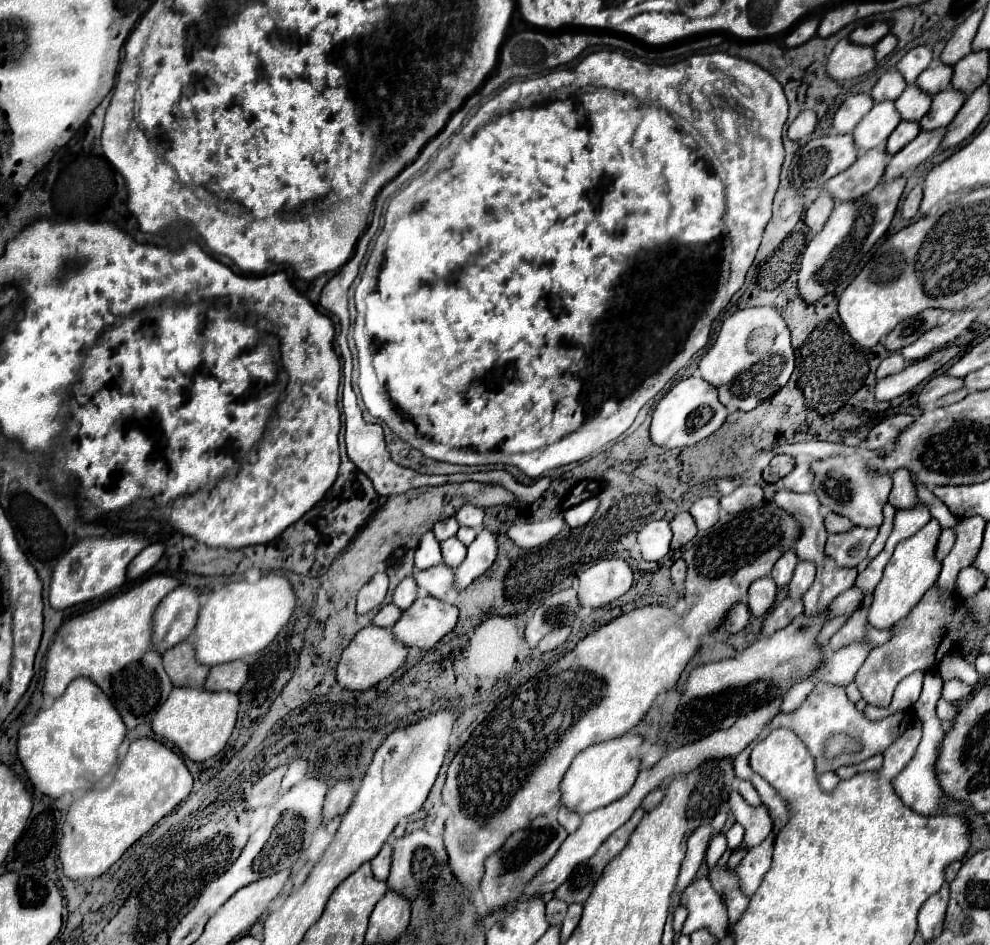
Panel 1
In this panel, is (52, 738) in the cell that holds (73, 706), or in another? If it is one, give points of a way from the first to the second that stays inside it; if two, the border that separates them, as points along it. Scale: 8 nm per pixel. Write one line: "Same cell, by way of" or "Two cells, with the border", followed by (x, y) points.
Same cell, by way of (67, 725), (65, 734)

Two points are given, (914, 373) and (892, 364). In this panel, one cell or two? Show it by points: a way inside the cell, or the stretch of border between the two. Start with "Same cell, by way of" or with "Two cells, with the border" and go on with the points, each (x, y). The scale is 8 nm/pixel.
Two cells, with the border (878, 381), (882, 380), (883, 378), (886, 378), (887, 376), (891, 376), (891, 374), (898, 374), (903, 370)

